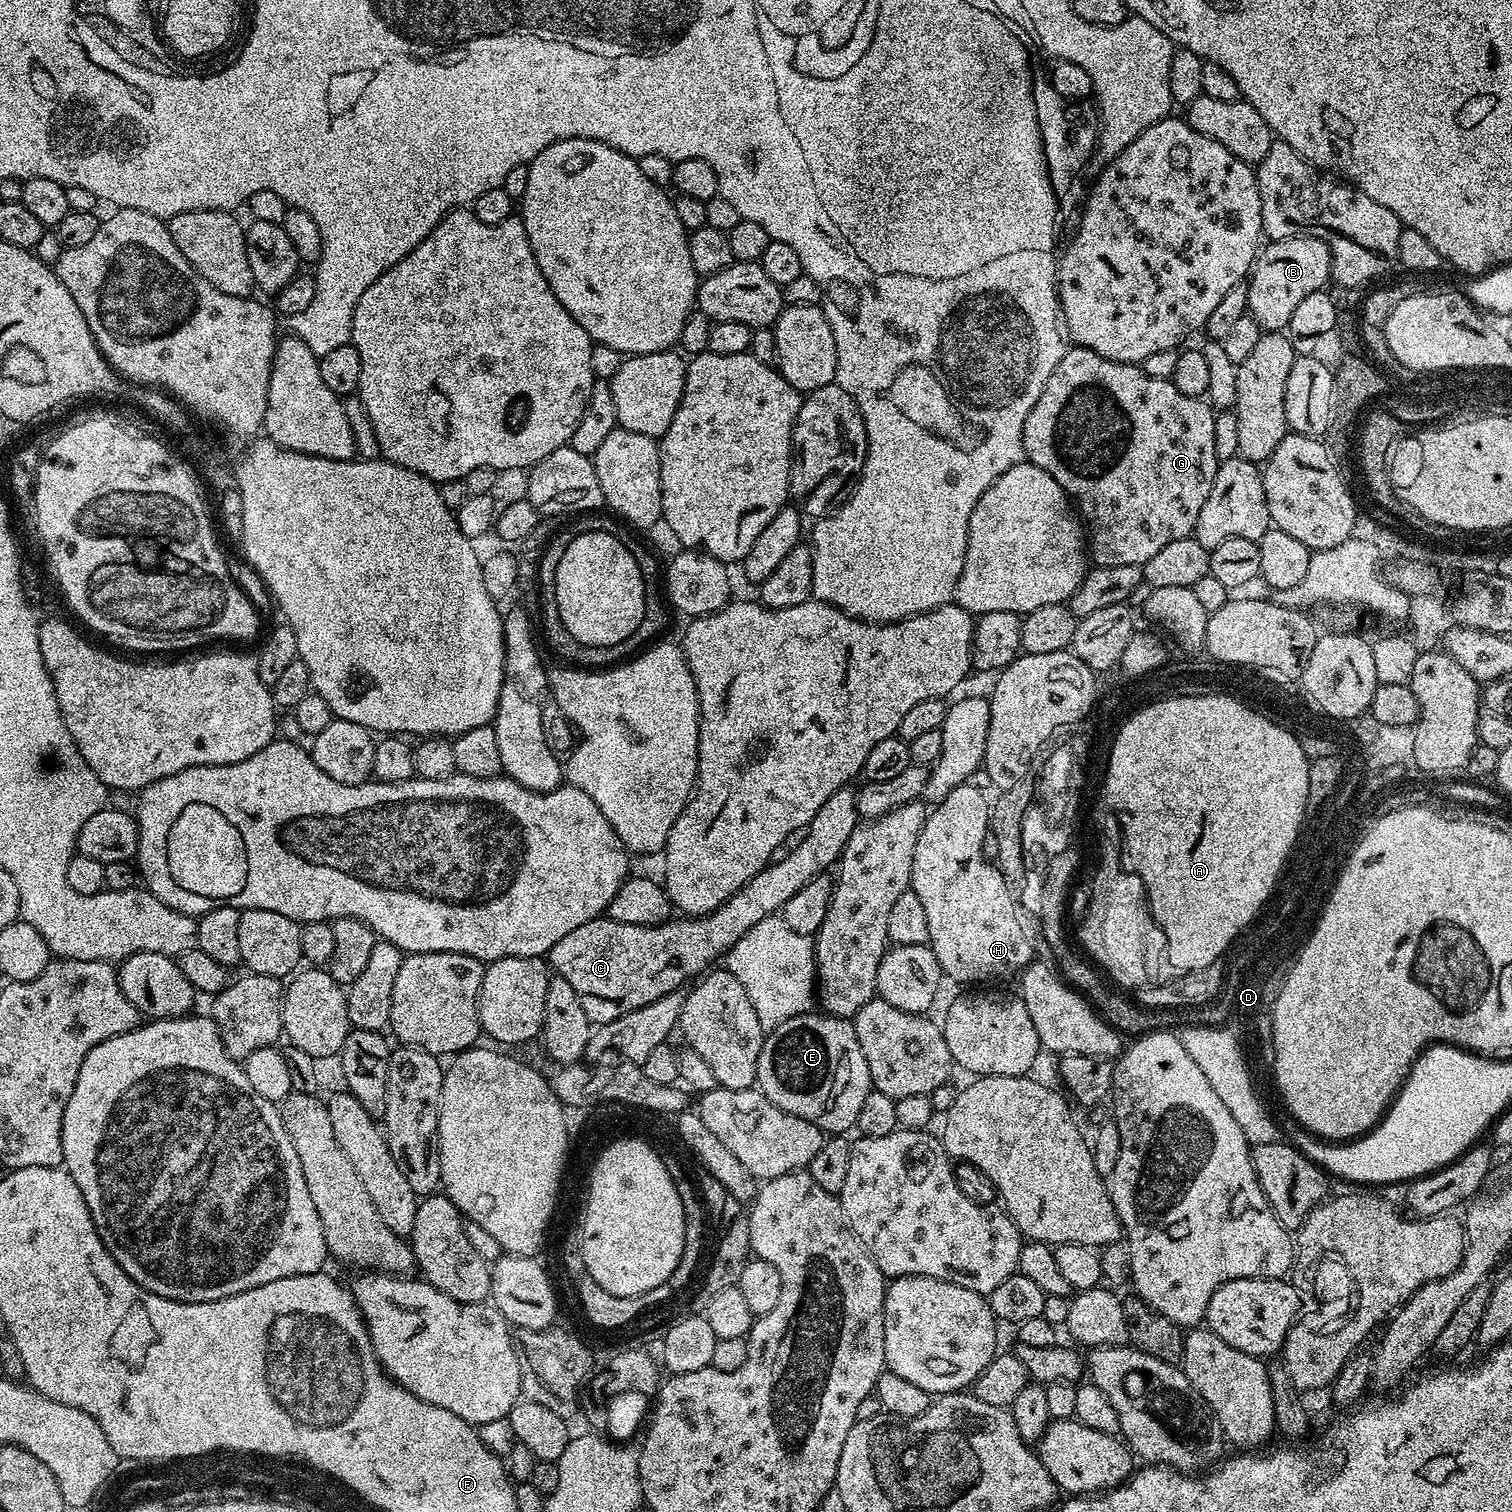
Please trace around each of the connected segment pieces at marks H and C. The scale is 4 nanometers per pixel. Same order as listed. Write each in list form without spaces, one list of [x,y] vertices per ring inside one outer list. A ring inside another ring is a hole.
[[[969,782],[960,784],[954,790],[950,790],[950,794],[946,794],[946,798],[940,801],[927,813],[925,825],[922,826],[921,834],[918,836],[918,842],[913,856],[913,868],[910,890],[914,894],[918,894],[918,898],[922,898],[922,906],[926,910],[926,926],[930,926],[930,934],[928,935],[928,944],[931,947],[934,958],[938,958],[938,966],[941,973],[945,977],[948,976],[952,980],[957,980],[960,984],[968,984],[964,986],[976,986],[979,980],[1000,980],[1003,976],[1015,977],[1024,971],[1029,964],[1033,963],[1032,944],[1028,941],[1028,936],[1024,933],[1024,928],[1020,925],[1020,920],[1016,917],[1018,911],[1018,900],[1015,895],[1008,893],[1010,888],[1009,881],[1004,879],[1004,875],[1000,873],[995,863],[987,861],[982,854],[983,838],[990,828],[990,800],[987,800],[978,789],[975,783]]]
[[[852,786],[839,788],[837,792],[830,794],[830,798],[822,802],[822,810],[814,814],[806,831],[801,835],[805,836],[801,838],[800,845],[789,856],[781,855],[773,859],[753,880],[742,885],[723,906],[709,912],[708,915],[680,918],[684,920],[669,918],[665,924],[643,924],[642,926],[614,922],[607,918],[591,920],[578,926],[578,930],[570,930],[566,938],[554,942],[546,957],[551,971],[557,976],[566,978],[566,982],[570,982],[572,989],[578,993],[578,1002],[582,1002],[582,1010],[586,1010],[586,1018],[592,1021],[593,1025],[614,1022],[614,1018],[622,1018],[622,1014],[630,1014],[630,1010],[650,1006],[650,1002],[658,1002],[658,998],[683,989],[689,981],[699,977],[705,969],[712,966],[707,964],[714,963],[719,956],[721,959],[728,953],[734,946],[734,942],[738,942],[738,938],[746,934],[746,930],[758,926],[762,918],[777,915],[784,904],[790,902],[790,898],[794,898],[794,894],[802,890],[802,886],[806,886],[806,882],[810,882],[815,876],[827,873],[828,867],[832,868],[839,861],[847,840],[861,819],[856,805],[856,794],[857,789]]]

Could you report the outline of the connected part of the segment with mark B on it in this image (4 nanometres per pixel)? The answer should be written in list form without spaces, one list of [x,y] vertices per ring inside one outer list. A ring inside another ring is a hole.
[[[1291,236],[1265,243],[1246,281],[1247,315],[1254,317],[1261,329],[1270,332],[1287,329],[1290,314],[1294,314],[1298,302],[1302,302],[1302,298],[1307,298],[1309,294],[1321,291],[1329,283],[1331,274],[1332,255],[1326,242],[1318,238]]]

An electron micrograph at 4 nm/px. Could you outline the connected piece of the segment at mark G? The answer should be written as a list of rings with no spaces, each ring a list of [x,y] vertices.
[[[1072,346],[1065,351],[1062,362],[1054,366],[1054,374],[1050,374],[1038,402],[1034,402],[1034,408],[1026,418],[1024,454],[1031,463],[1037,464],[1039,468],[1046,470],[1046,474],[1055,478],[1058,486],[1062,486],[1062,490],[1068,495],[1069,501],[1078,509],[1086,529],[1086,548],[1093,565],[1143,566],[1147,560],[1154,558],[1154,554],[1158,554],[1158,550],[1162,550],[1162,546],[1178,542],[1178,538],[1186,538],[1195,533],[1198,514],[1202,514],[1202,505],[1210,494],[1210,486],[1214,486],[1214,474],[1220,465],[1220,460],[1214,454],[1215,421],[1216,412],[1207,399],[1182,394],[1182,390],[1174,387],[1171,380],[1150,378],[1150,374],[1146,374],[1143,367],[1107,360],[1094,354],[1094,350]]]

